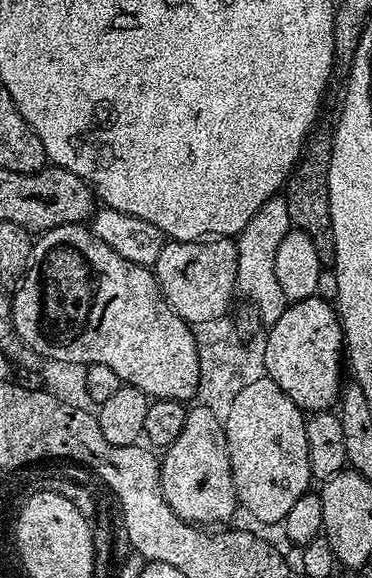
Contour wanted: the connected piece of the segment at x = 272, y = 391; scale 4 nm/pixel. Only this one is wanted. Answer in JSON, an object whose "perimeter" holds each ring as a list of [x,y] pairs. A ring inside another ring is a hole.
{"perimeter":[[[263,375],[258,381],[248,383],[247,386],[244,386],[243,390],[236,395],[235,402],[232,403],[231,412],[223,419],[229,461],[231,462],[231,474],[233,475],[235,490],[237,491],[237,503],[244,511],[246,508],[261,524],[280,525],[284,521],[286,514],[291,510],[291,506],[295,506],[295,502],[299,498],[303,498],[303,494],[310,491],[311,485],[314,483],[314,478],[311,474],[311,462],[307,458],[306,419],[306,413],[302,412],[299,406],[295,406],[295,402],[291,402],[291,398],[287,398],[287,394],[283,394],[283,390],[279,390],[279,386],[275,386],[275,382],[266,375]]]}

